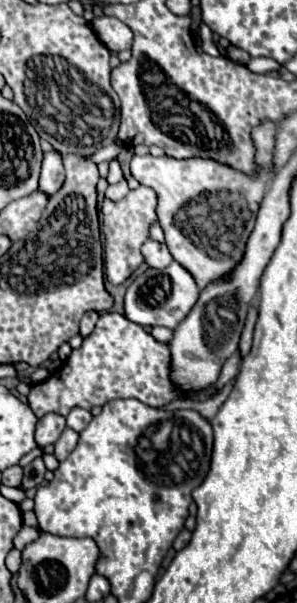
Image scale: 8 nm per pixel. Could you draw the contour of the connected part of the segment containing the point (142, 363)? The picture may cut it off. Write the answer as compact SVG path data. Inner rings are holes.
M103 312L95 330L83 338L81 348L73 350L63 368L47 380L33 384L29 392L29 406L37 418L55 412L67 416L71 408L79 406L91 410L115 398L137 398L149 406L165 406L177 398L207 400L215 394L215 386L183 394L171 382L171 350L169 344L157 342L143 326L127 320L117 312ZM173 392L173 396L171 396Z

